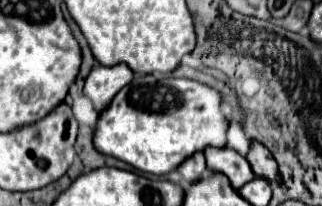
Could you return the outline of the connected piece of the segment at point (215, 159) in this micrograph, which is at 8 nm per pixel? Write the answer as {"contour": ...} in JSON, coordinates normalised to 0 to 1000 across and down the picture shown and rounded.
{"contour":[[[646,709],[634,728],[640,748],[640,796],[646,796],[646,825],[665,825],[665,835],[689,835],[714,864],[714,893],[745,922],[764,883],[776,883],[795,845],[783,835],[770,777],[739,748],[727,718],[714,709],[696,709],[696,718],[665,718],[665,709]]]}

